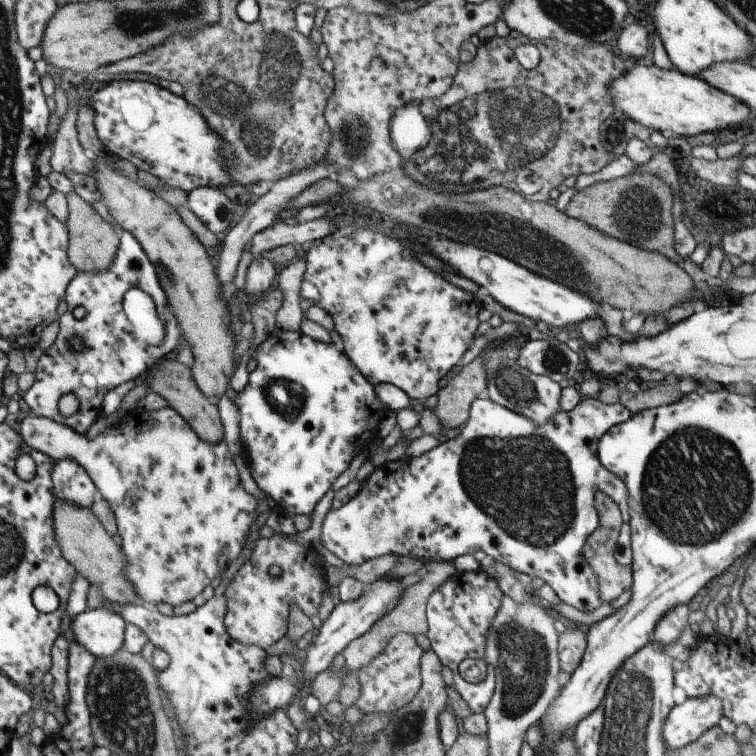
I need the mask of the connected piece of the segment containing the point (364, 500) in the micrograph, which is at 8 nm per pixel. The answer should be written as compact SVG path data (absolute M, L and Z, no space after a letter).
M488 396L478 397L469 410L468 420L464 423L464 428L460 435L453 440L440 443L436 448L426 451L419 457L405 458L403 460L386 462L378 470L372 472L367 479L361 483L361 487L355 498L349 501L345 506L338 509L332 509L328 512L326 519L322 524L321 543L324 548L331 552L335 558L340 558L349 565L359 565L364 561L382 555L410 555L423 562L449 561L465 554L472 555L477 550L482 550L488 556L488 559L499 561L511 567L515 572L523 572L532 578L541 578L546 584L549 584L558 595L561 602L565 602L580 612L591 613L603 605L599 595L599 582L597 574L588 564L583 548L590 534L596 530L599 523L599 516L595 507L596 492L607 494L621 509L623 518L622 528L620 529L620 550L616 550L616 562L621 565L630 565L633 561L633 550L631 547L631 528L629 525L629 494L624 481L618 478L612 471L606 470L599 461L597 453L599 440L613 426L625 423L633 414L620 402L607 405L598 398L586 398L578 403L576 408L571 411L558 411L554 413L544 424L535 423L530 417L518 414L501 404L495 403Z

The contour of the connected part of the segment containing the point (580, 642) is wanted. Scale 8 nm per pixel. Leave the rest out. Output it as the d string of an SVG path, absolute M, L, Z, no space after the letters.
M568 624L559 634L557 646L561 670L572 674L580 666L586 647L586 628Z

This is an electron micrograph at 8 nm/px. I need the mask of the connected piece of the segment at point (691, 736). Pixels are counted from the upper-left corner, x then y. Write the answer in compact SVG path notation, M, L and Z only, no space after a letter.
M712 695L689 698L669 712L663 726L667 750L679 749L718 725L723 713L723 702Z

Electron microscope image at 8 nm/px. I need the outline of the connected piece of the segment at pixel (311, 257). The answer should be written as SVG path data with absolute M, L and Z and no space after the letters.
M343 227L341 230L334 232L332 236L326 235L324 238L316 239L314 246L305 254L305 263L306 270L304 271L304 280L300 289L301 297L313 300L316 302L313 303L314 305L318 304L317 306L320 306L332 316L335 322L334 330L340 334L343 340L343 352L364 375L364 378L367 378L368 382L371 382L374 386L390 383L401 388L409 398L416 398L416 400L421 400L421 402L426 404L432 403L440 385L459 368L460 358L464 356L466 350L474 342L476 330L478 330L478 325L481 323L480 319L478 319L478 313L482 307L478 302L478 296L467 293L457 286L448 283L431 269L422 265L414 258L414 252L410 252L406 246L402 246L398 238L388 236L384 232L376 232L376 230L361 227L356 229Z

